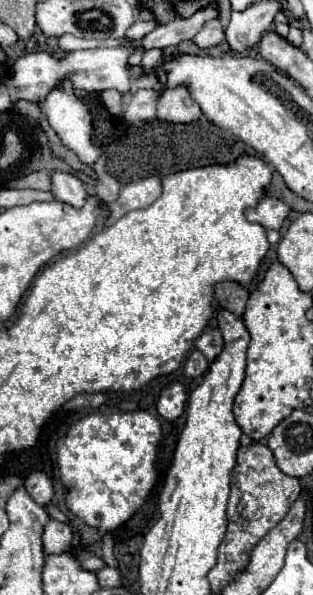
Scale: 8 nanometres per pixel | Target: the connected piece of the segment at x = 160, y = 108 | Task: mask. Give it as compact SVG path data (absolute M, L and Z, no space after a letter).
M177 86L175 90L163 90L157 102L157 118L167 120L167 122L177 122L177 124L187 124L193 122L201 116L199 106L187 94L187 86Z

